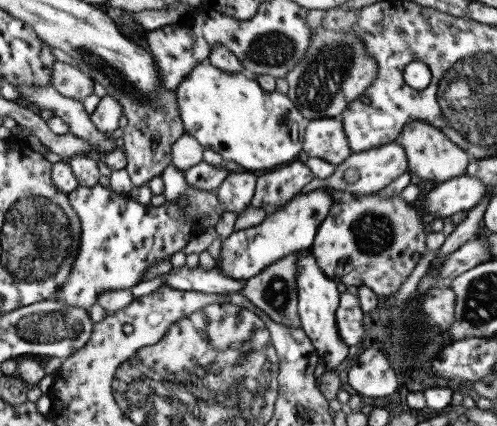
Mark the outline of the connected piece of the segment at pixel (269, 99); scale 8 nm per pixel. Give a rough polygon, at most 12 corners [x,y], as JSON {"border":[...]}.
{"border":[[206,59],[175,90],[185,133],[233,168],[303,157],[287,94]]}

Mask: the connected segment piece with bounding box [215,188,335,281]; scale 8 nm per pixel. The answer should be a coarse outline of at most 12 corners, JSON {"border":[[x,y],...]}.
{"border":[[296,194],[262,223],[233,231],[215,267],[247,281],[310,249],[334,198]]}

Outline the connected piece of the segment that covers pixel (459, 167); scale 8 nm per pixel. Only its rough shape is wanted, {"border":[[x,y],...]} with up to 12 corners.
{"border":[[428,121],[406,123],[396,141],[417,181],[466,174],[471,160]]}

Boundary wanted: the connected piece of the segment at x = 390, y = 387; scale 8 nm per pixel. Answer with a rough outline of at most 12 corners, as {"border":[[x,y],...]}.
{"border":[[365,349],[348,384],[367,401],[396,392],[398,376],[383,351]]}

